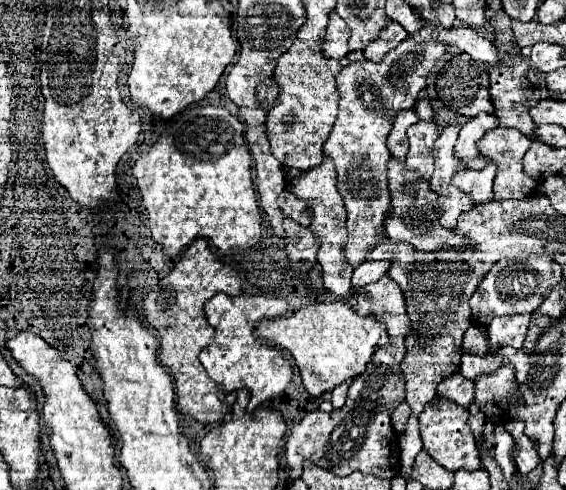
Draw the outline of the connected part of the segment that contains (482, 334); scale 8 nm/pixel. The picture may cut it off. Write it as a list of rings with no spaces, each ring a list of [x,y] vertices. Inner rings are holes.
[[[471,325],[461,341],[463,353],[465,355],[473,355],[473,357],[481,357],[489,351],[489,339],[487,339],[487,329],[485,327],[477,327]]]

